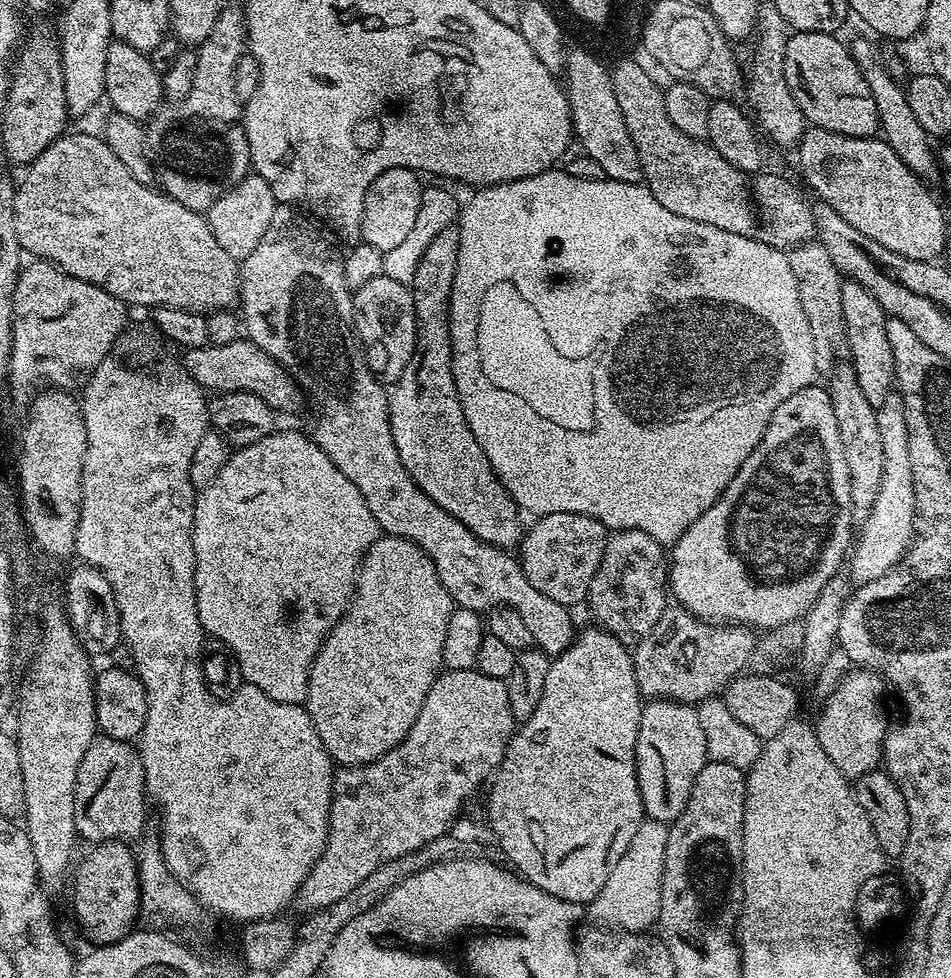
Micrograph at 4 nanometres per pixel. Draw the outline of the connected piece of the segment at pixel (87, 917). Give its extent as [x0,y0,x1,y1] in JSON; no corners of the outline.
[72,840,141,945]

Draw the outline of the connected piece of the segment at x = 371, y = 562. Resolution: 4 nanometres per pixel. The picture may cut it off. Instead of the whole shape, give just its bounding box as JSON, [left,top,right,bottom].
[303,534,454,765]

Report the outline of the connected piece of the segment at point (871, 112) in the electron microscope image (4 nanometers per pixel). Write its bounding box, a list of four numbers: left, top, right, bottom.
[786,32,879,137]

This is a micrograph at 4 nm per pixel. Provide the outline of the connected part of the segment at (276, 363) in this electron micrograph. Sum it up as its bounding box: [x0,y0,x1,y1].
[183,338,300,413]

